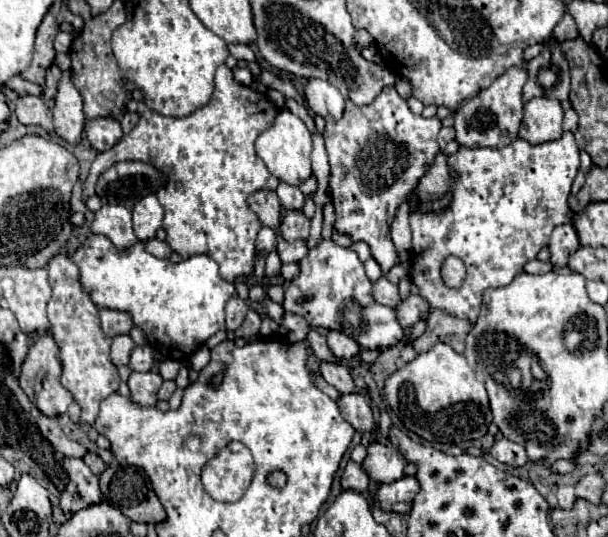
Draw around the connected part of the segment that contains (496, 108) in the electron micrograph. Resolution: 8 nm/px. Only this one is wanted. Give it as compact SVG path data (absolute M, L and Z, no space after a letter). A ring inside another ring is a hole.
M525 67L507 69L491 87L483 89L479 95L463 103L455 113L455 141L465 147L505 147L511 143L521 127L523 119L523 85L527 81Z

